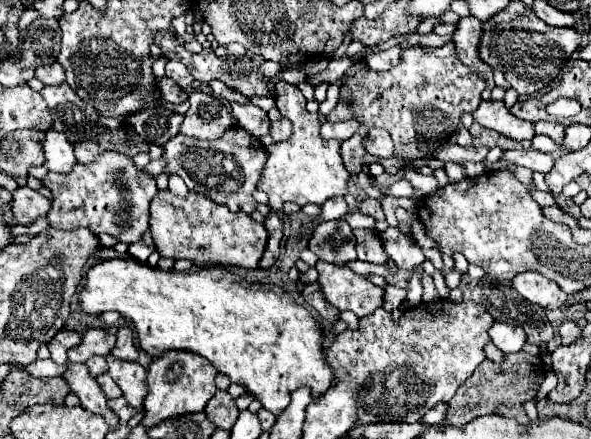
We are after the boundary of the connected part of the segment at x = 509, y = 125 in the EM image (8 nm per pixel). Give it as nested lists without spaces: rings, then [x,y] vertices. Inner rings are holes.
[[[487,100],[481,102],[479,108],[473,112],[475,122],[479,122],[483,128],[497,130],[499,134],[513,138],[517,142],[531,140],[535,136],[533,124],[525,122],[521,118],[515,118],[503,104],[503,100]]]

